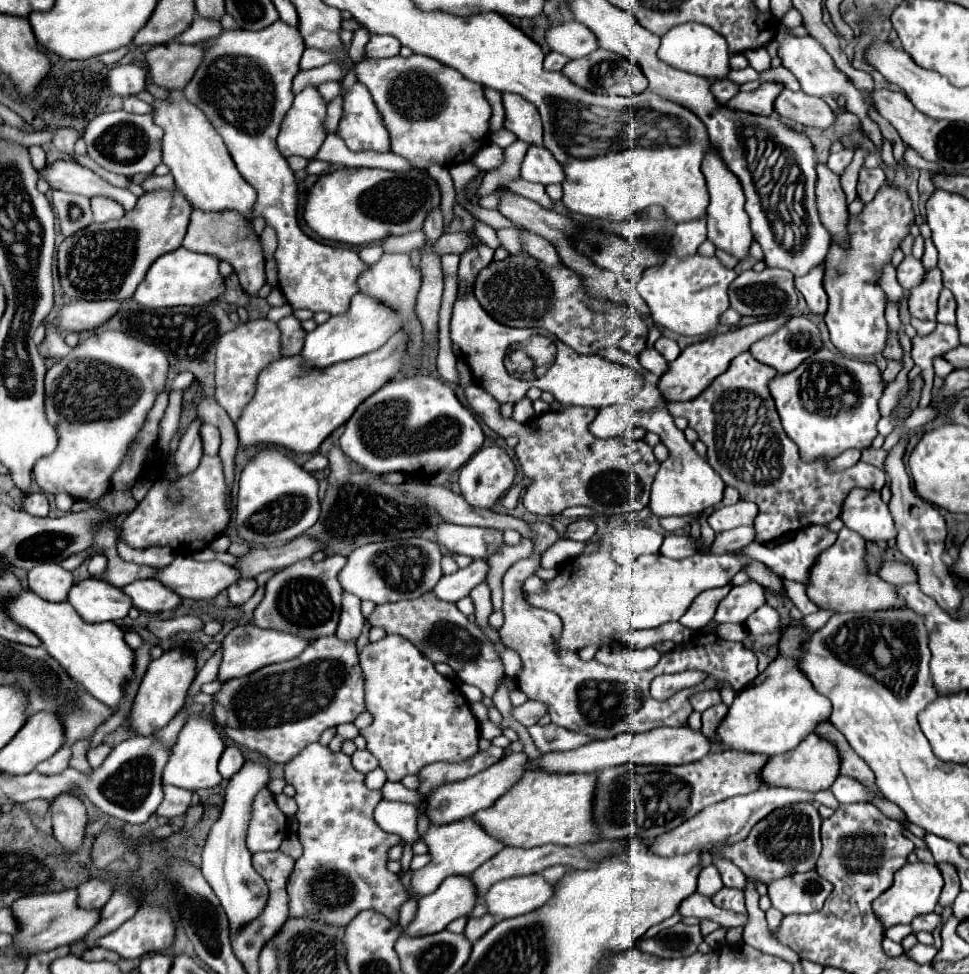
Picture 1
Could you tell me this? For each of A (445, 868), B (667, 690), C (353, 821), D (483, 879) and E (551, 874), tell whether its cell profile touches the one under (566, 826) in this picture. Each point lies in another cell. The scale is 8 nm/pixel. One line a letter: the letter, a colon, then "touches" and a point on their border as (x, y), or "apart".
A: touches (486, 832)
B: apart
C: apart
D: touches (543, 845)
E: apart

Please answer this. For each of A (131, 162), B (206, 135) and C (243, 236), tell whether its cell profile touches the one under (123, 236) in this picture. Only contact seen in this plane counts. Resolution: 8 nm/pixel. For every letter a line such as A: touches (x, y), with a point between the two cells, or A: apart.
A: apart
B: touches (185, 197)
C: touches (186, 228)

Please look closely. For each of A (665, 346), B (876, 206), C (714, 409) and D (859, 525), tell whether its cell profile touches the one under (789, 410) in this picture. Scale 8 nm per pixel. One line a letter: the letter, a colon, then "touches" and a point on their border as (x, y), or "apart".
A: apart
B: touches (853, 356)
C: touches (784, 429)
D: apart

